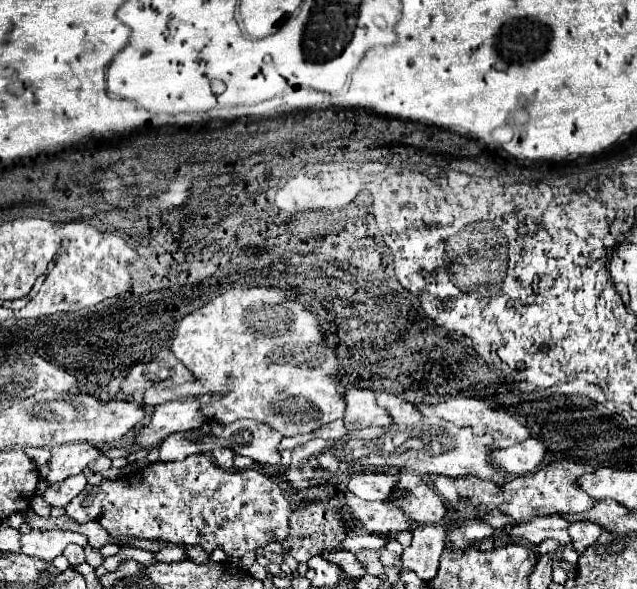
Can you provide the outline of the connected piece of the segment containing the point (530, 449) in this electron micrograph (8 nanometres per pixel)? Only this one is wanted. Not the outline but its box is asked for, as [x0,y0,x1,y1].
[488,438,546,476]

